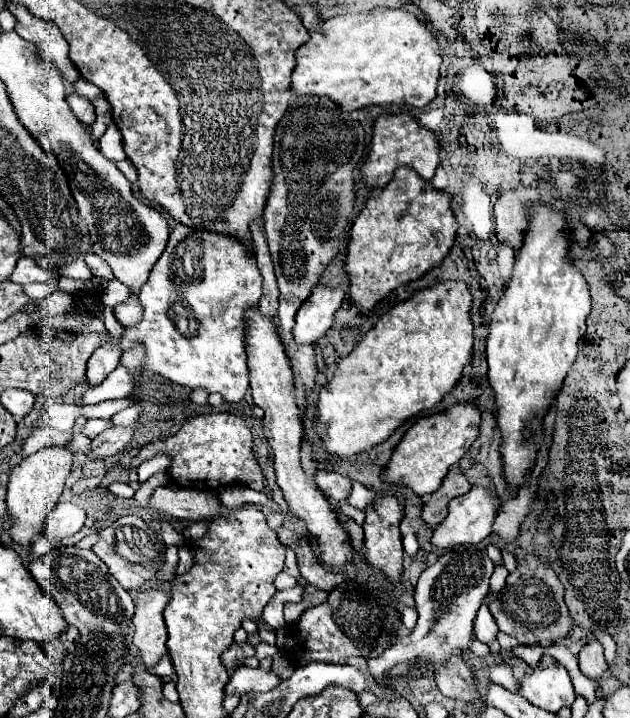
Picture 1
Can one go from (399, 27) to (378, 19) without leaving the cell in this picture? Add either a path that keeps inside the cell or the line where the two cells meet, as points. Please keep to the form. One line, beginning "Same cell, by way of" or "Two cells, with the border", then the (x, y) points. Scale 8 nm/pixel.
Same cell, by way of (389, 28)

